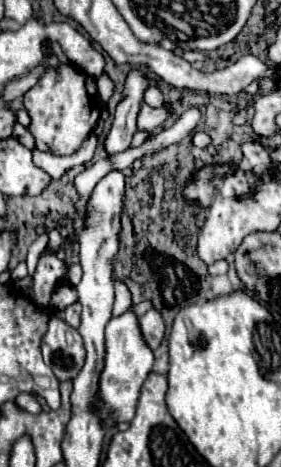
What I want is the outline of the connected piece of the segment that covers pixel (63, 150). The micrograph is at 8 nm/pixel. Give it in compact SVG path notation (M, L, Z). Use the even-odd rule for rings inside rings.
M59 64L57 68L47 66L39 82L25 92L23 104L29 112L29 132L35 138L35 146L51 154L73 154L81 142L93 132L93 126L101 114L101 100L97 94L95 78L81 72L75 64Z

